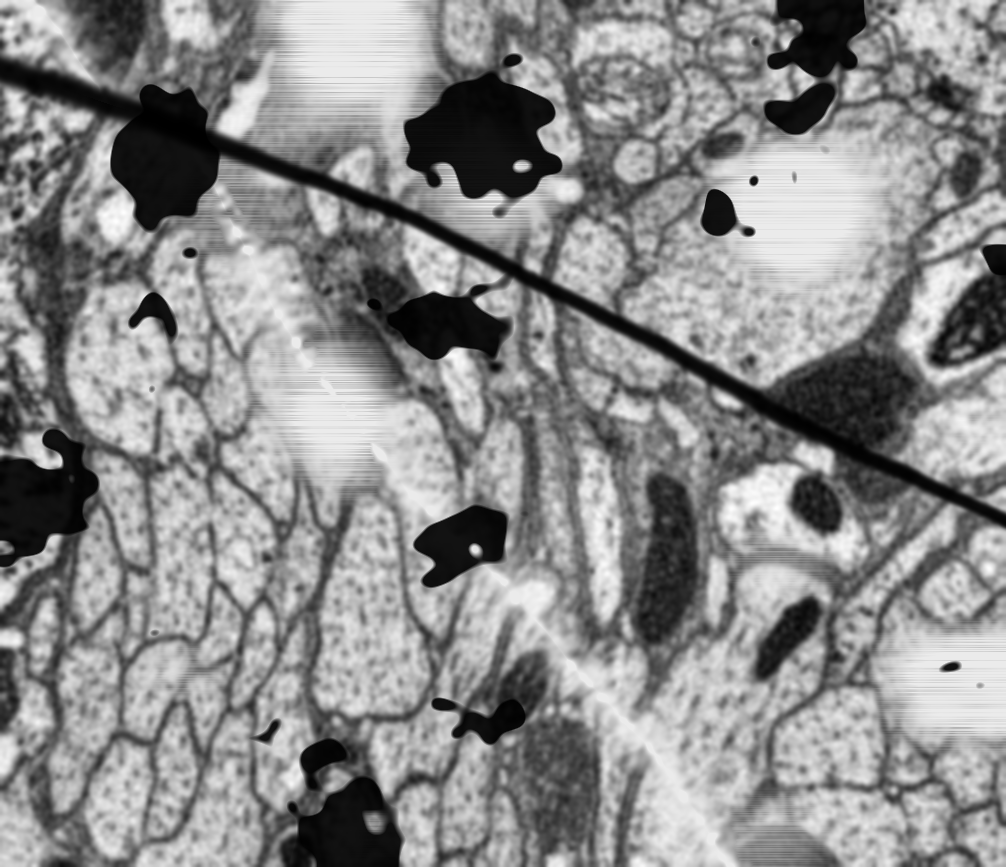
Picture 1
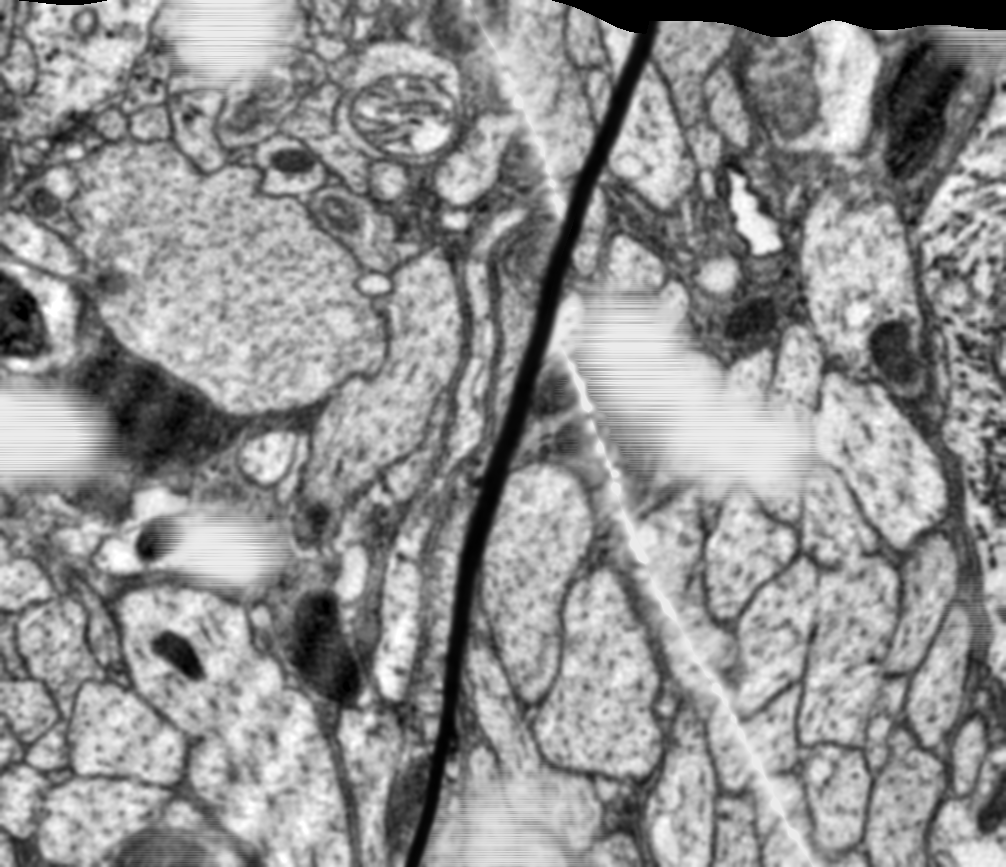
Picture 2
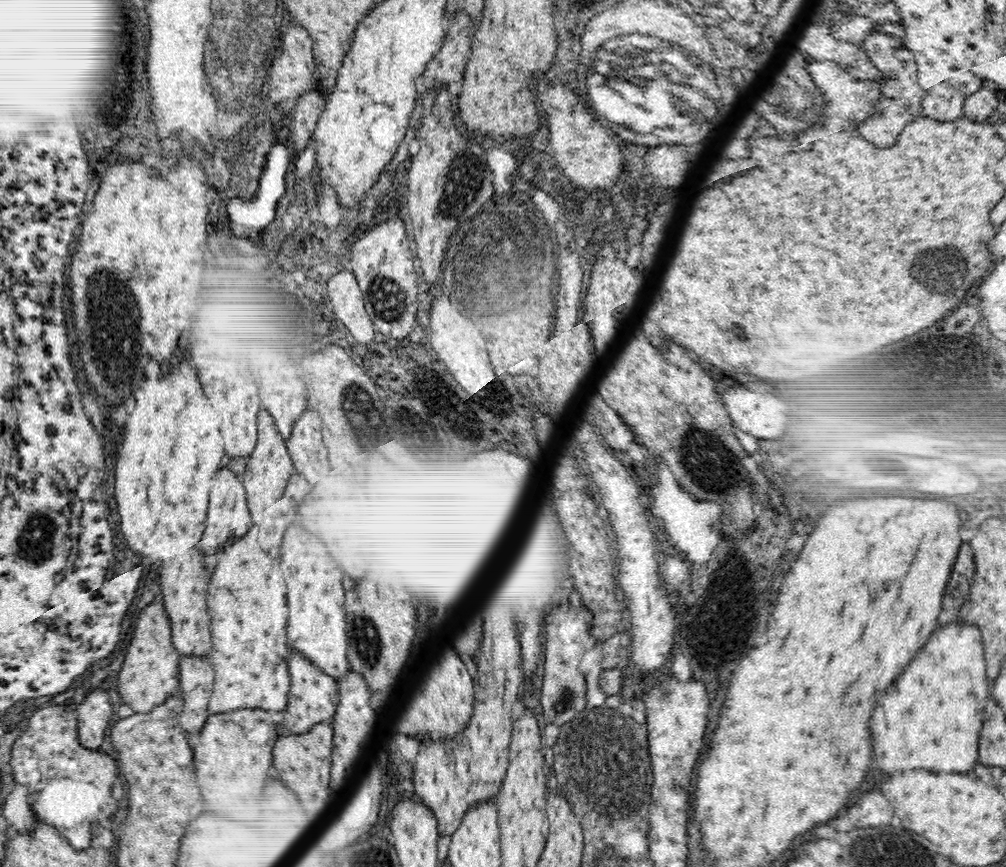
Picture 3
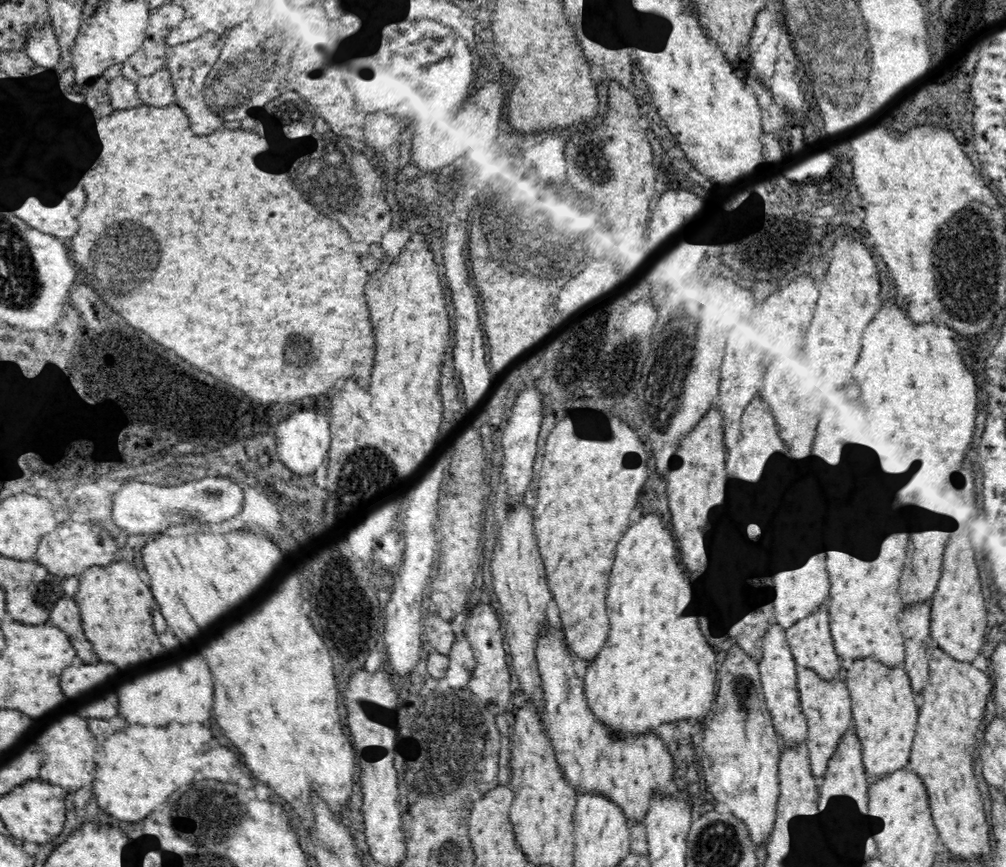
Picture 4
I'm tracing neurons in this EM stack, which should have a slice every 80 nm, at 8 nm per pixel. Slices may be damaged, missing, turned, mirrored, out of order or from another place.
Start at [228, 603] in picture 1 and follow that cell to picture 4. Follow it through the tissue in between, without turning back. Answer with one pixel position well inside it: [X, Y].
[809, 640]

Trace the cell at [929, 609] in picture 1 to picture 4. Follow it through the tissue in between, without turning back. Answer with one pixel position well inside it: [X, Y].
[73, 546]

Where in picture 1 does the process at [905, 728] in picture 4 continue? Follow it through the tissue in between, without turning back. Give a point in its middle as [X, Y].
[152, 680]

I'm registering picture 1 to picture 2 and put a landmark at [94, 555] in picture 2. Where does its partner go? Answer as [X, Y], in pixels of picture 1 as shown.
[877, 536]

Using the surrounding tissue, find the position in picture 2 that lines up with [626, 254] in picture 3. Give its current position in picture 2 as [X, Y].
[417, 263]

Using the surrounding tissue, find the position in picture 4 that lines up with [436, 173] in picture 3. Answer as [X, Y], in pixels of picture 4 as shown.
[623, 144]

